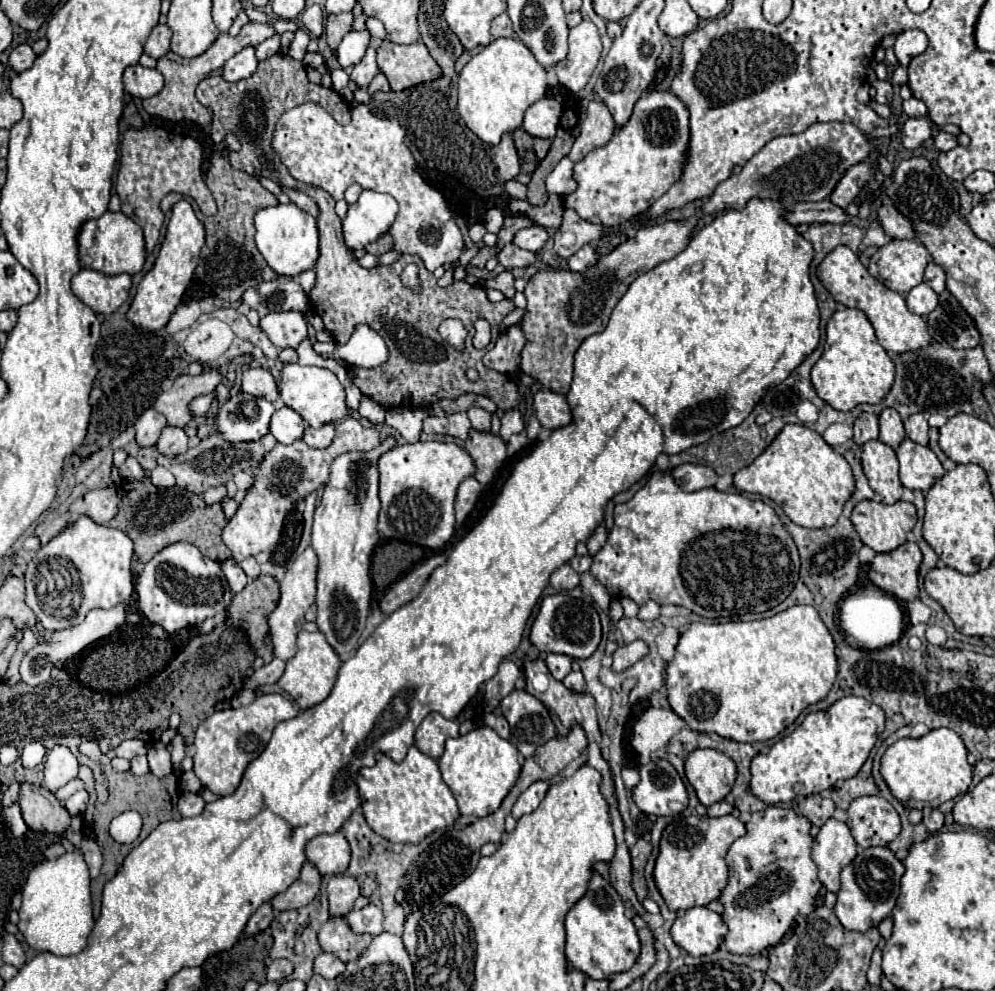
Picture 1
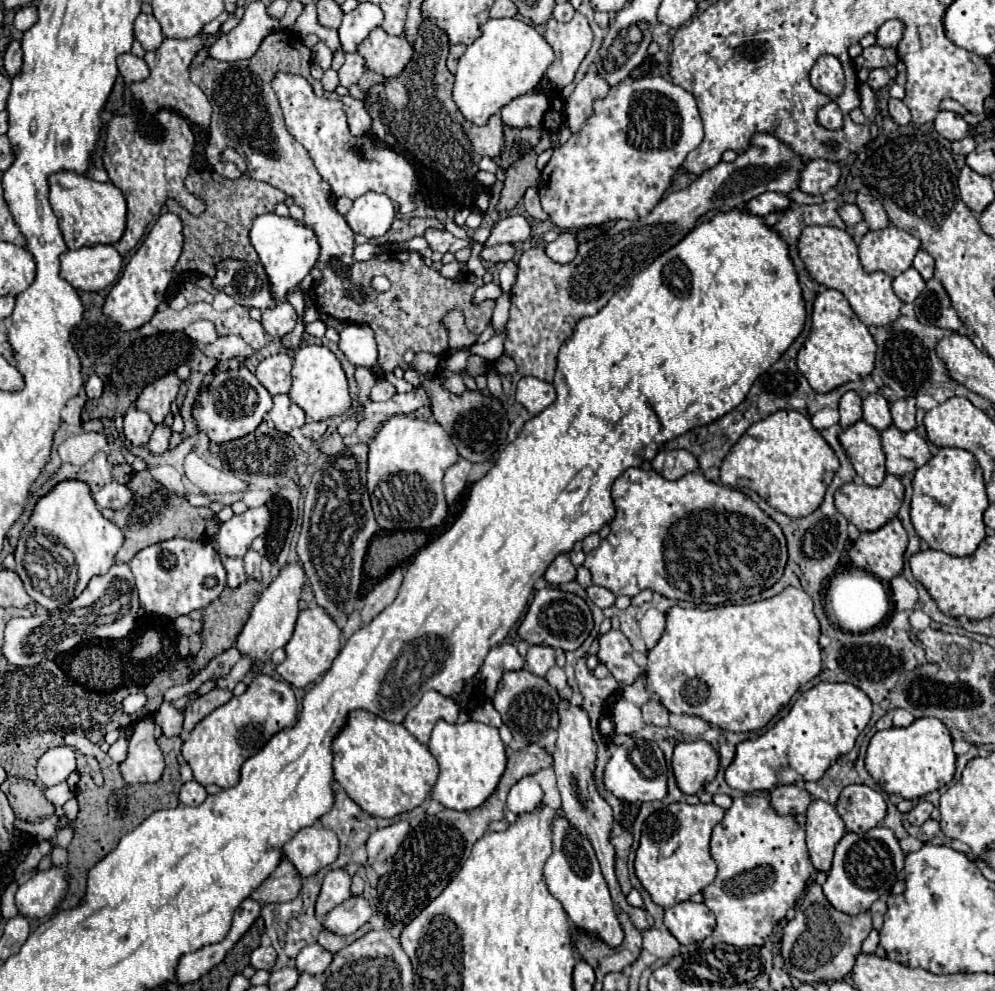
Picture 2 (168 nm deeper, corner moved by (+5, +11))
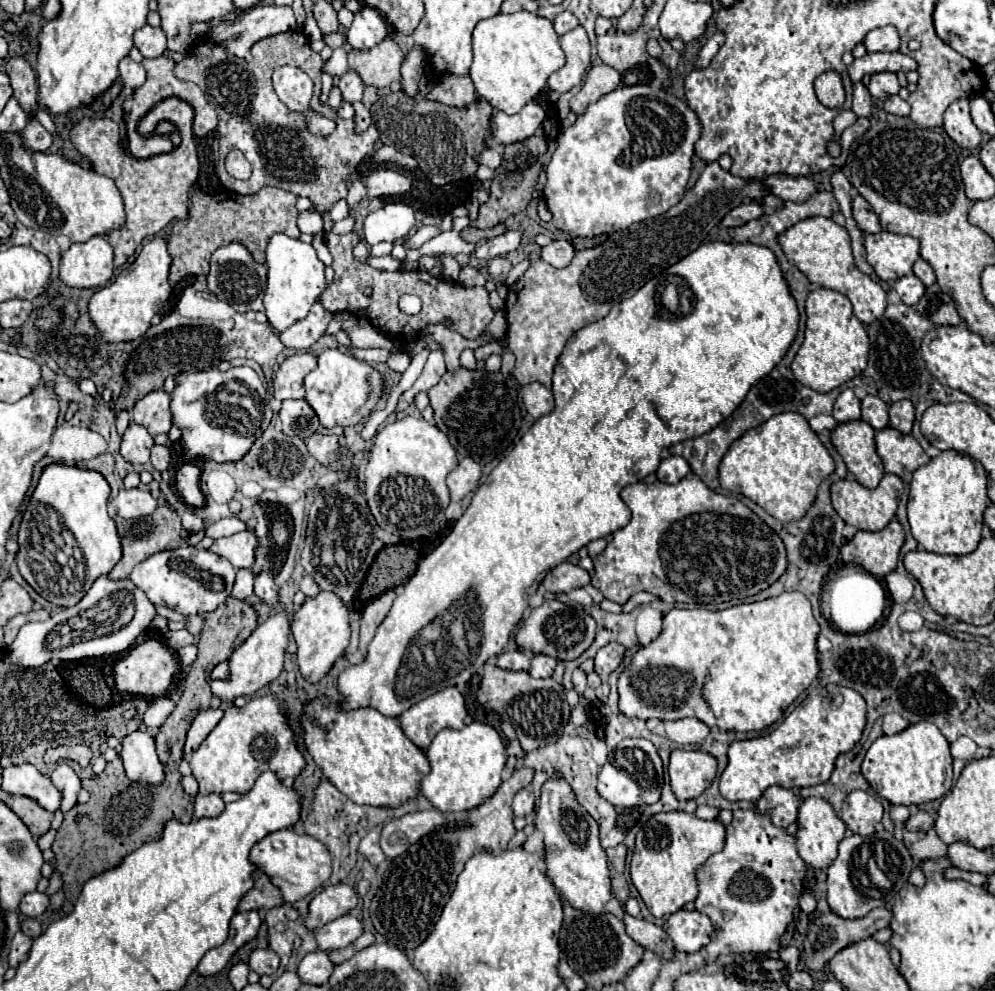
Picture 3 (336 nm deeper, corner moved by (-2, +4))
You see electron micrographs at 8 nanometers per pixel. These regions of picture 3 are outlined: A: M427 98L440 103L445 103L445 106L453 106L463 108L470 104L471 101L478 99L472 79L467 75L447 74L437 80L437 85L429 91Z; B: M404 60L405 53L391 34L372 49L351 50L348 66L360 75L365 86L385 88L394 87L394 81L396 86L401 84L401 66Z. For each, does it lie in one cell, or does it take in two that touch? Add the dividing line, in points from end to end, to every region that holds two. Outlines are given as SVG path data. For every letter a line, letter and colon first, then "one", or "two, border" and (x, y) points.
A: one
B: one

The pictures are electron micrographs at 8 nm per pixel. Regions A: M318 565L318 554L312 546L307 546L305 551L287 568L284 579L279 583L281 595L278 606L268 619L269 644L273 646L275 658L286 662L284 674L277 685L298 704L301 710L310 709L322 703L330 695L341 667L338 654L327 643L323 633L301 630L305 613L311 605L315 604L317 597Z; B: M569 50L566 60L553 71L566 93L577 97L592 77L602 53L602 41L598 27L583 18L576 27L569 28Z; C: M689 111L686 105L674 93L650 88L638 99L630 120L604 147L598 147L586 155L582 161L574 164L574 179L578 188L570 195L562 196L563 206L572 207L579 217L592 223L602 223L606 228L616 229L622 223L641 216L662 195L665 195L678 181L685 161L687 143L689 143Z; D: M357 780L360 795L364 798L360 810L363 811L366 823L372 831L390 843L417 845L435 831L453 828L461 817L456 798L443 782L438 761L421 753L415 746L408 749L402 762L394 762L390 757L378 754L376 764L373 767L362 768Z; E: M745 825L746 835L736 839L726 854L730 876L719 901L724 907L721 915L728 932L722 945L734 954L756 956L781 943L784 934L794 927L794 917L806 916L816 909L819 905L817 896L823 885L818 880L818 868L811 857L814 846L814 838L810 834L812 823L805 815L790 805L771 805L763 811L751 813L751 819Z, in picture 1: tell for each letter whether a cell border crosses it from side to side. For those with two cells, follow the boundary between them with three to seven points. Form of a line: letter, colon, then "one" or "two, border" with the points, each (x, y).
A: two, border (300, 629), (296, 635), (296, 652), (286, 662)
B: one
C: one
D: one
E: one

